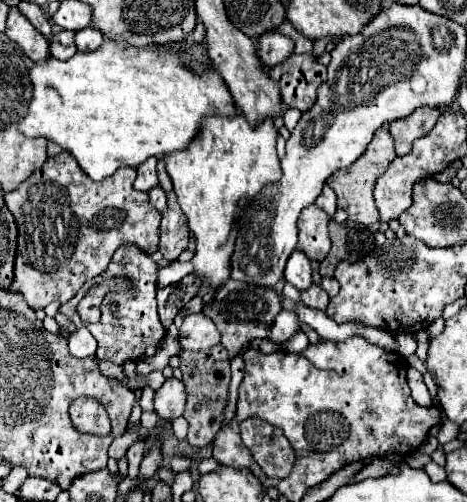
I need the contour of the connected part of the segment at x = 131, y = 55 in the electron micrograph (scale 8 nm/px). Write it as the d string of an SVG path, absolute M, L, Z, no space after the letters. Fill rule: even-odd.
M103 41L97 51L75 53L67 61L49 59L49 63L35 63L29 71L33 83L33 97L27 117L19 131L27 137L47 137L59 143L65 151L75 155L81 169L93 181L113 175L119 167L139 167L151 155L187 149L203 125L203 117L221 115L235 117L237 107L223 81L223 77L209 67L207 73L197 75L181 57L167 45L153 47L121 47L113 41Z

